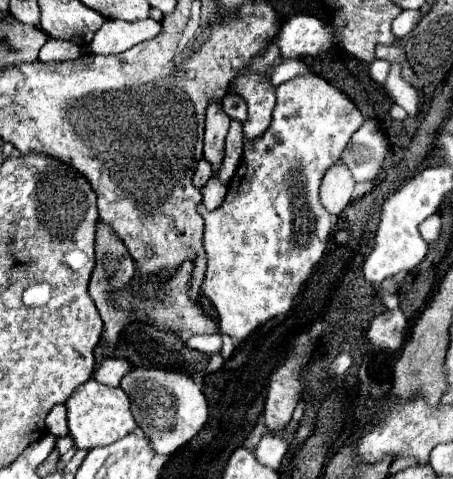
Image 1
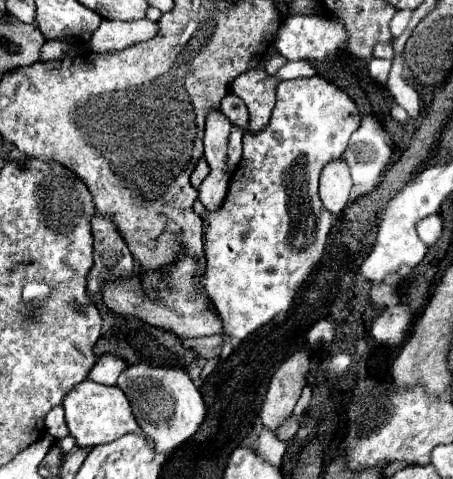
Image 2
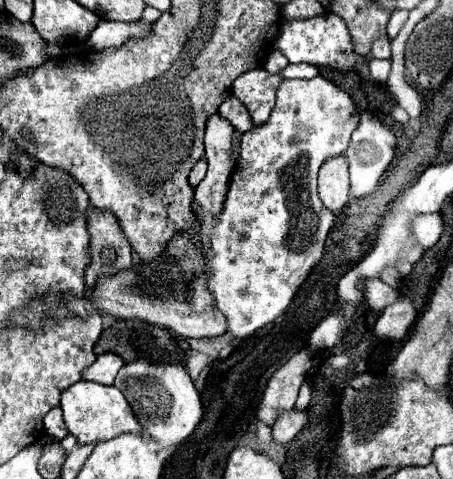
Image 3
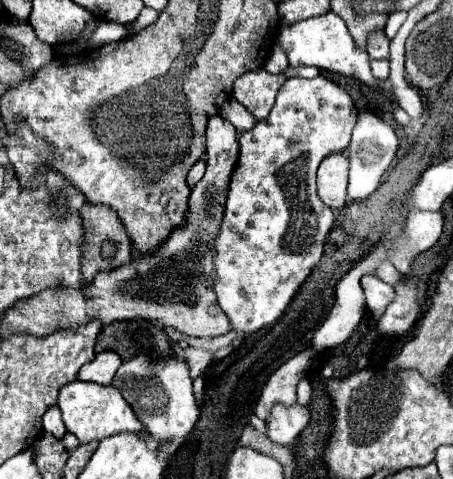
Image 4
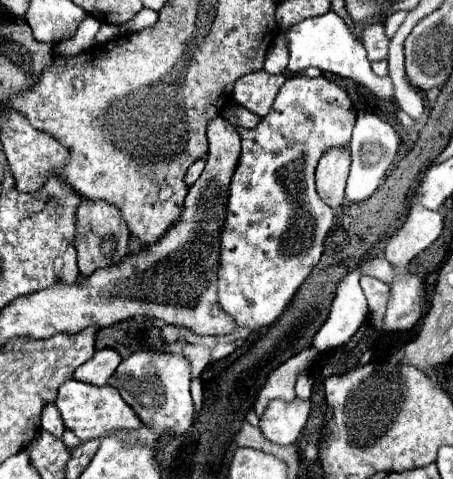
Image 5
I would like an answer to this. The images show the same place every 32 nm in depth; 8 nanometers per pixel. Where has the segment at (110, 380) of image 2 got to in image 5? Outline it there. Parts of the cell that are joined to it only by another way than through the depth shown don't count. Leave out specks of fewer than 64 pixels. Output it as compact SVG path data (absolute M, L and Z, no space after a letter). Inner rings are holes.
M110 348L98 350L92 360L84 362L84 364L74 372L74 378L80 380L80 382L96 384L96 386L106 386L106 384L108 384L108 378L110 378L112 372L118 368L120 360L122 360L122 358L120 358L120 354L118 354L116 350L110 350Z

